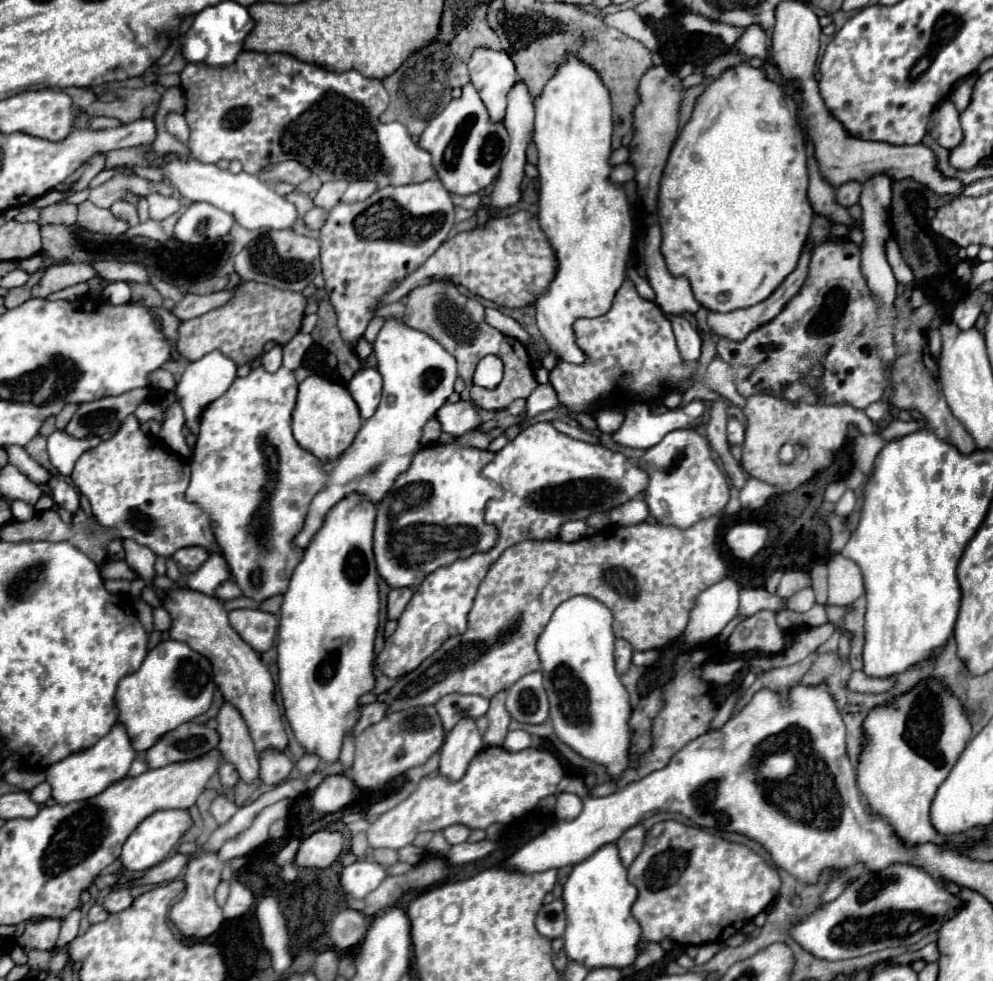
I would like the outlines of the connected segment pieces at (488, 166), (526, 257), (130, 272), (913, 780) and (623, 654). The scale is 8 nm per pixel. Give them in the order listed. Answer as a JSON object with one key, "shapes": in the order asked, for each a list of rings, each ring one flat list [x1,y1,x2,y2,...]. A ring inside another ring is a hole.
{"shapes":[[[468,83,468,85,462,87,462,97,460,99,452,99,448,103,448,107,428,123,428,127,422,131,422,135,418,139,418,147,424,149,424,151,428,151,432,155,432,167,436,169,438,179,444,183,444,187,450,193,456,193,456,195,478,193,480,189,488,187,496,179,496,175,500,173,502,157,508,153,508,133,506,133,506,129,504,129,502,123,500,125,494,125,494,129,484,127,480,123,480,121,488,121,484,117,488,117,488,111,486,111,480,95,476,93,474,85]],[[516,211,506,217,490,217,486,223,444,241,436,249,436,253,428,257,428,261,422,267,418,267,412,275,408,275,396,289,392,289,380,301,380,305,400,301,408,291,412,291,418,285,426,285,438,279,452,279,456,285,464,285,470,293,480,295,496,305,520,309,534,303,538,295,548,291,556,267,556,253,546,233,540,229,538,217,528,211],[508,237,520,237,524,241,524,251,516,255,508,253,504,247]],[[98,261,92,263,98,271,98,275,102,279,110,279,110,281,138,281,138,283,146,283,148,281,148,273,134,263,118,263,118,261]],[[928,677,918,685,914,685,912,691,872,707,866,719,862,721,862,733,868,737,868,743,858,755,856,785,862,797,866,799,868,807,874,813,888,819,896,837,900,837,904,845,922,845,922,843,948,845,948,839,940,835,930,821,930,805,938,787,948,777,950,769,956,765,960,753,964,751,966,743,972,737,970,717,964,703,958,699,958,695,950,691,940,679]],[[616,639,616,651,614,651,614,661,616,661,616,673,624,675,630,669,632,663,632,645,624,639]]]}

